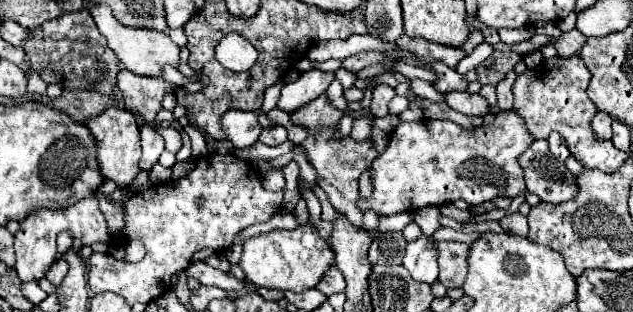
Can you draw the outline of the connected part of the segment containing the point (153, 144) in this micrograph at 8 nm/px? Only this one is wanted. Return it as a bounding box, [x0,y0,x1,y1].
[139,125,163,171]

